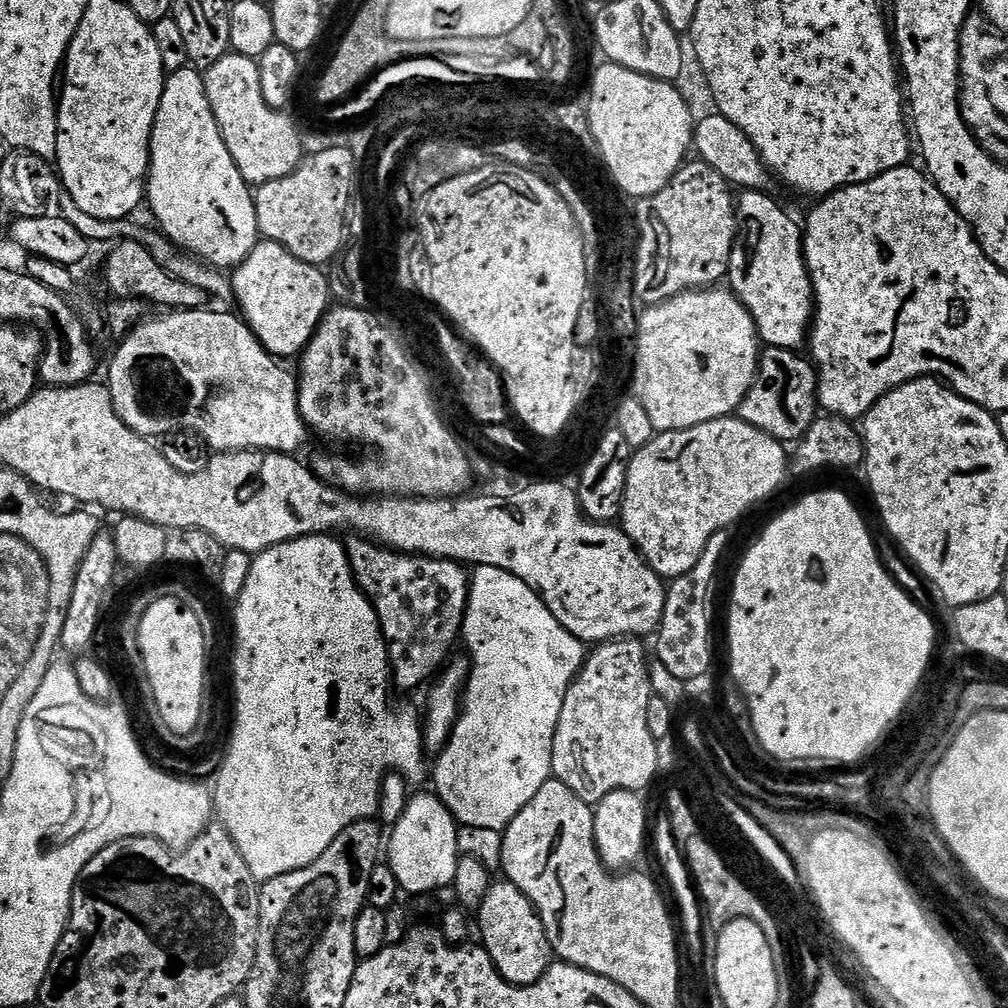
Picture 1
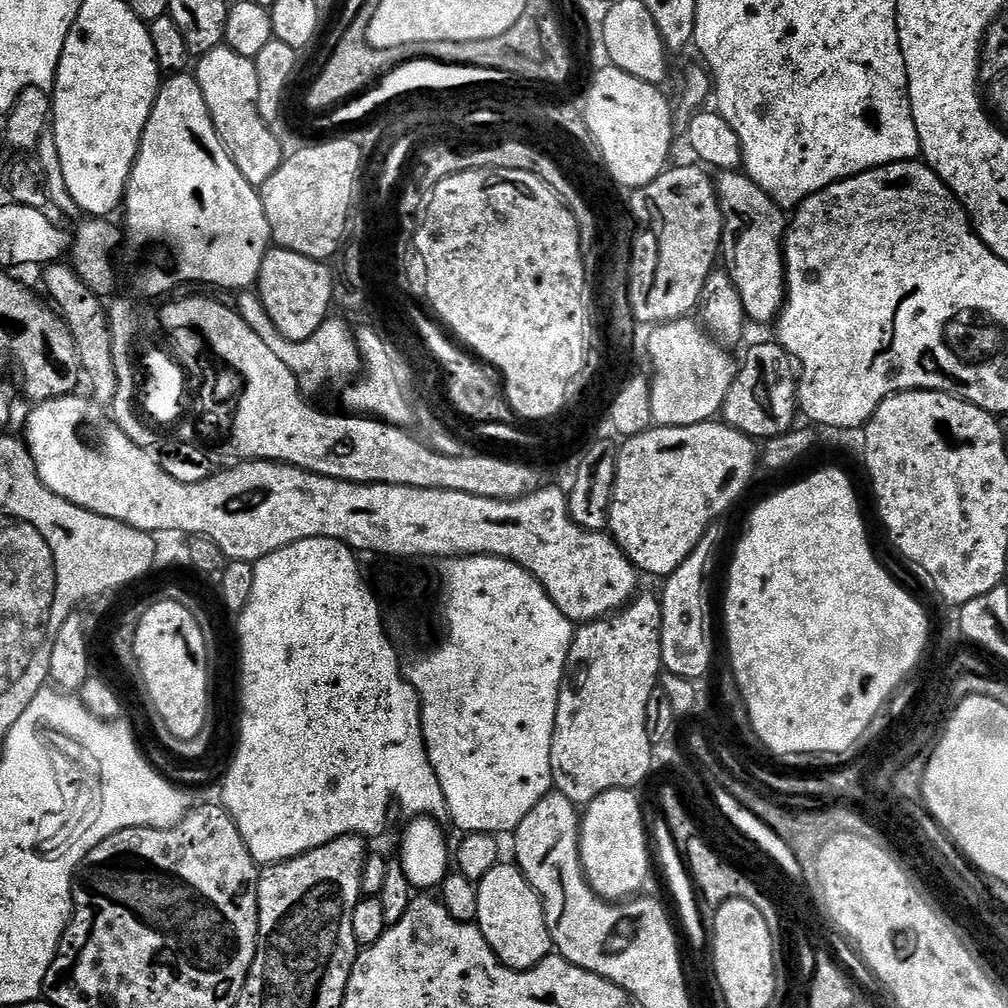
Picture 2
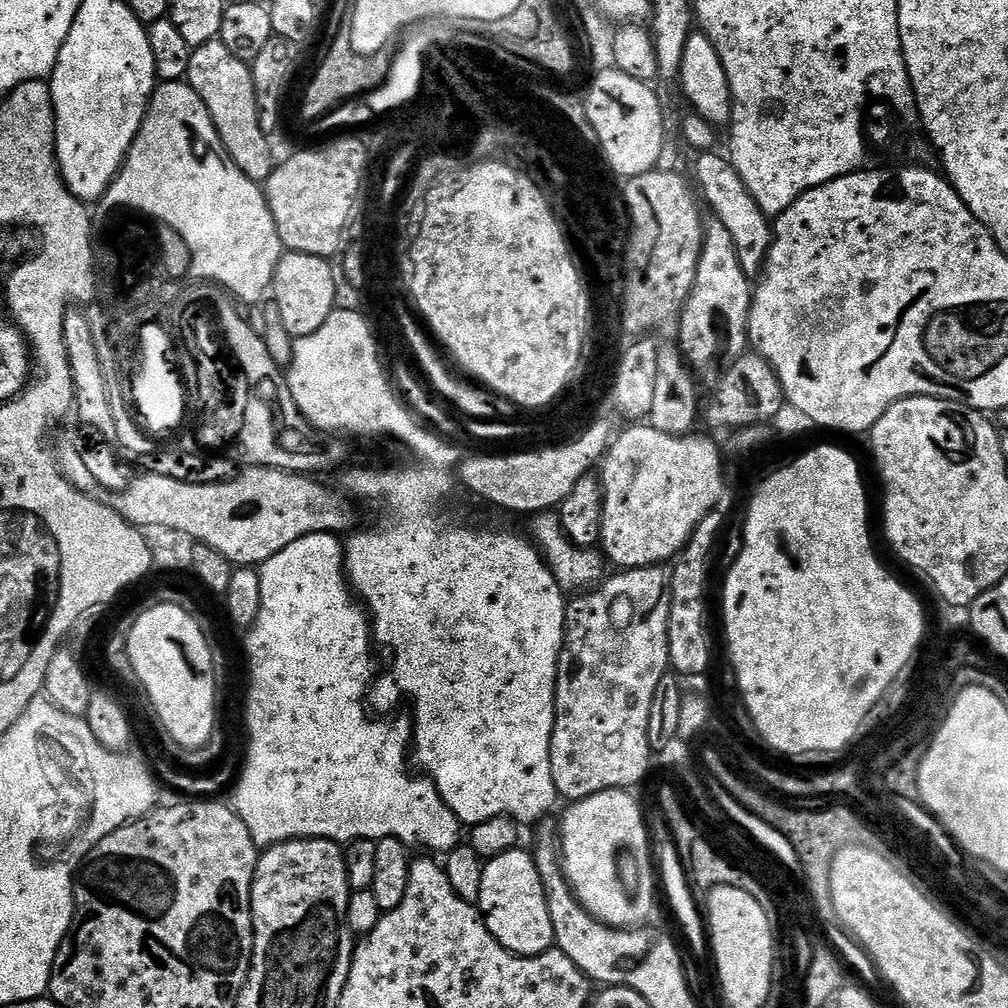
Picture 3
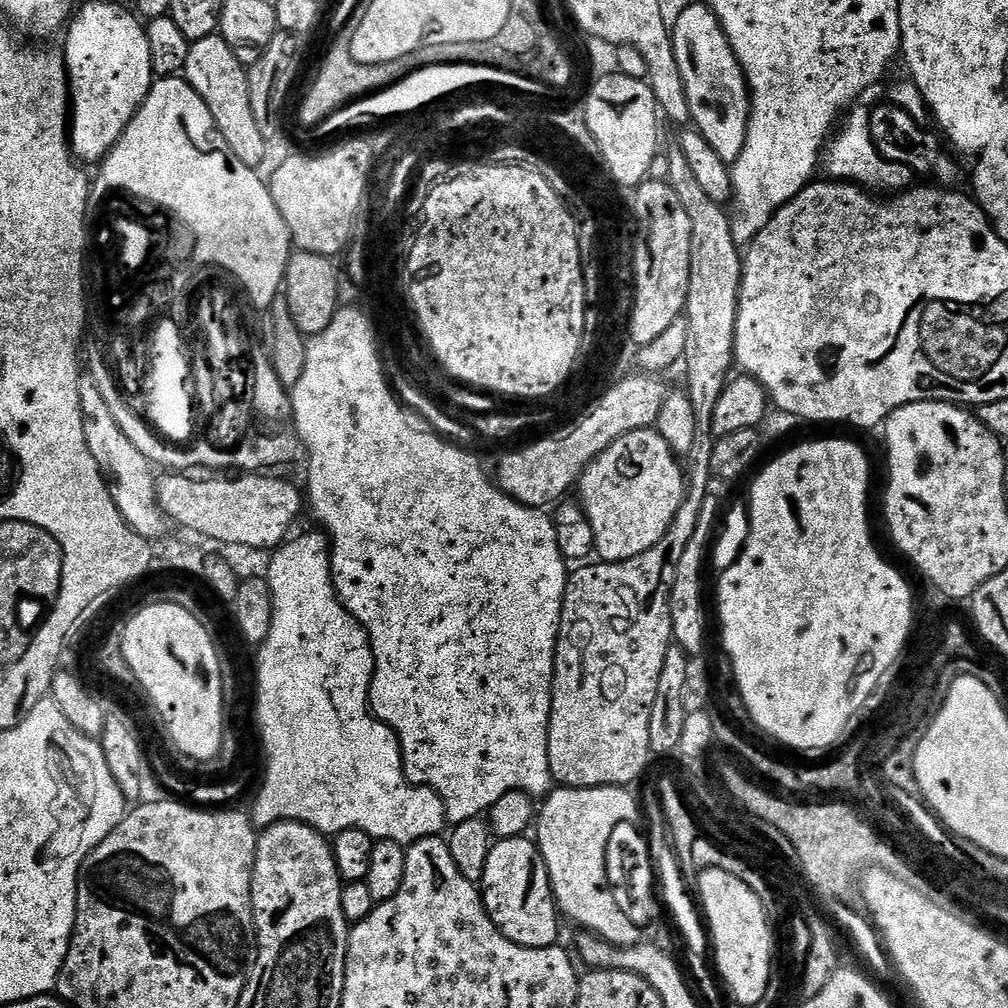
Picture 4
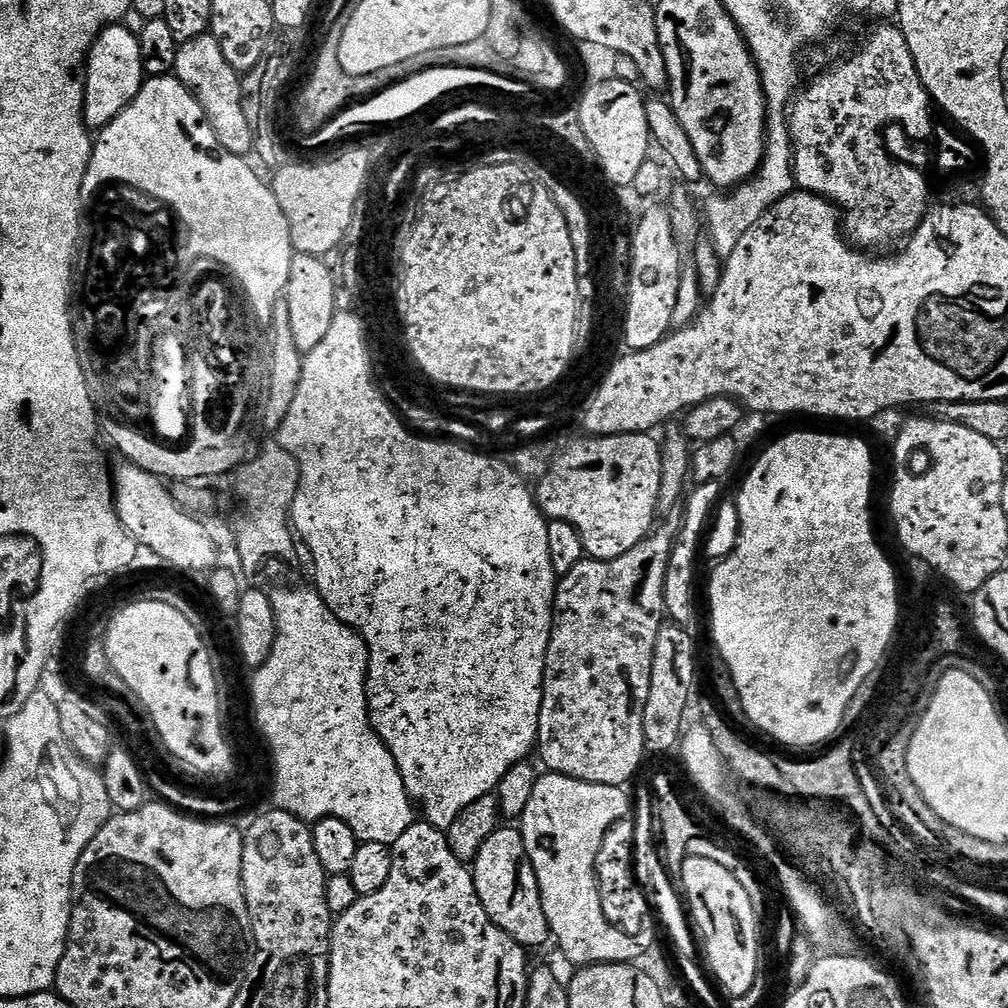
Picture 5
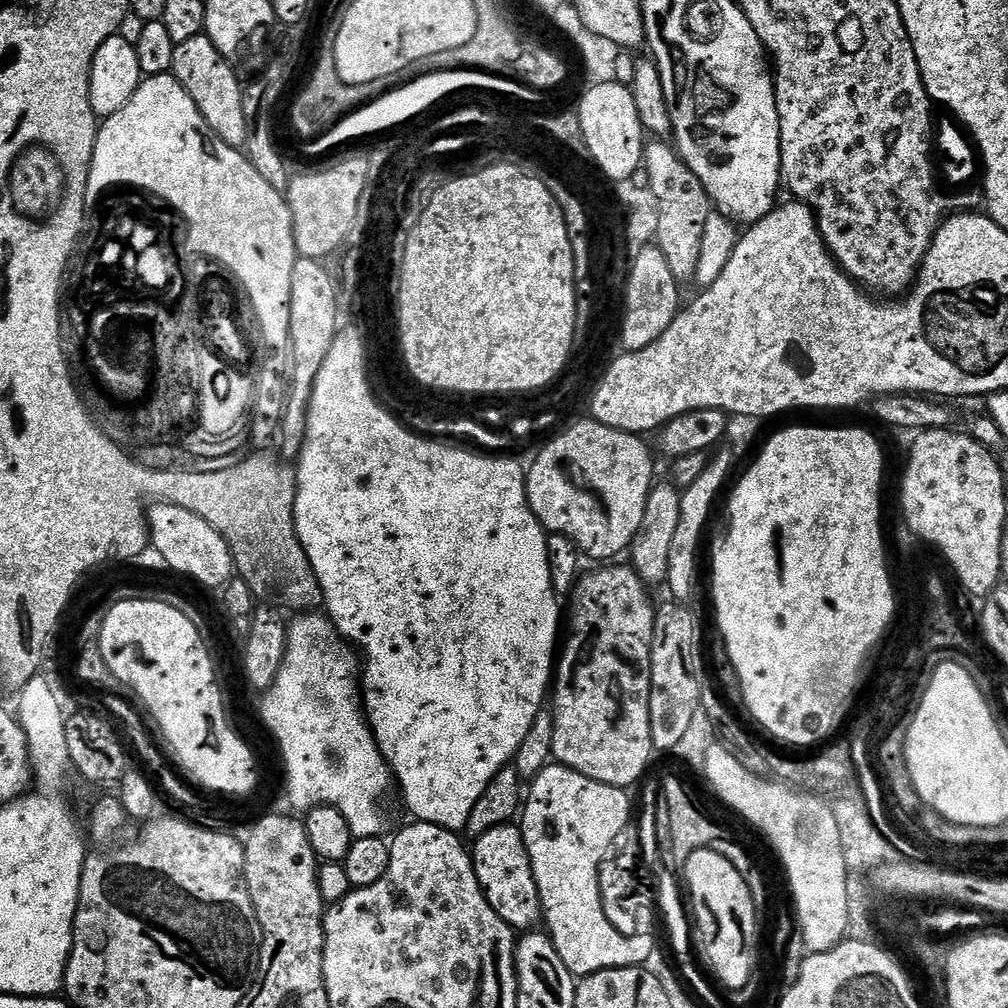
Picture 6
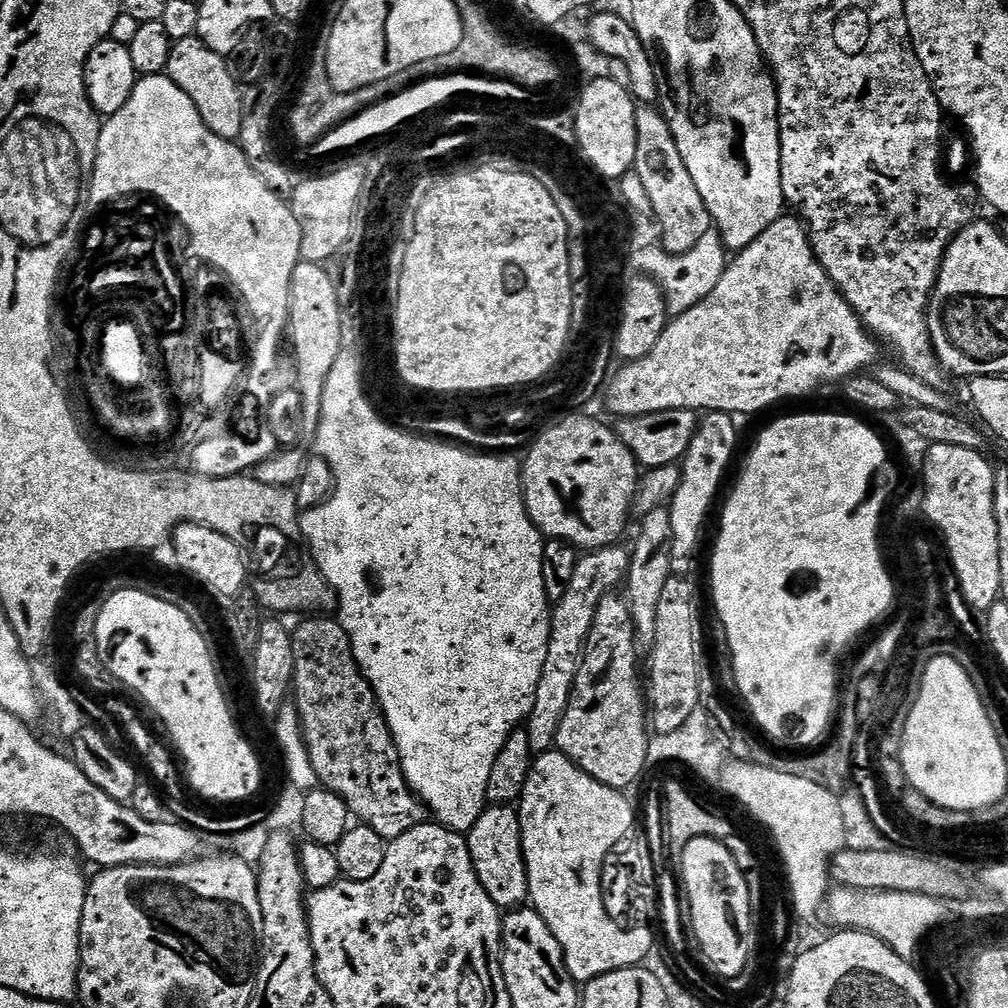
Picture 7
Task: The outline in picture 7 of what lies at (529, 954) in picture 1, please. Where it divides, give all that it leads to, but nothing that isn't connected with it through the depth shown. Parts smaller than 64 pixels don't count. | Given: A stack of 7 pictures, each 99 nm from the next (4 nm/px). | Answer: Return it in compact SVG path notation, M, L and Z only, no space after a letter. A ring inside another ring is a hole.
M507 804L485 807L478 822L474 822L474 826L467 832L466 839L478 882L482 882L482 890L490 894L497 908L507 910L525 903L528 900L528 871L524 861L519 811Z

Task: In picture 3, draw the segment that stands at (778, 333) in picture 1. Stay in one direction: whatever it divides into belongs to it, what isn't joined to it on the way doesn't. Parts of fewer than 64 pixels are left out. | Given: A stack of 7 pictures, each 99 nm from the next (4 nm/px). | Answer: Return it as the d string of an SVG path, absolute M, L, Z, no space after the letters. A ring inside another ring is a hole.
M704 150L699 153L700 156L696 160L696 180L694 176L694 184L702 193L702 200L705 205L712 207L711 215L715 219L721 220L726 226L726 230L730 232L730 238L734 240L734 250L738 252L738 262L742 264L742 270L750 278L759 277L764 263L764 257L768 254L768 247L772 244L773 225L770 223L769 217L765 216L764 211L758 206L758 202L746 190L746 186L742 182L742 178L736 173L736 168L732 164L731 159L719 156L719 151Z

